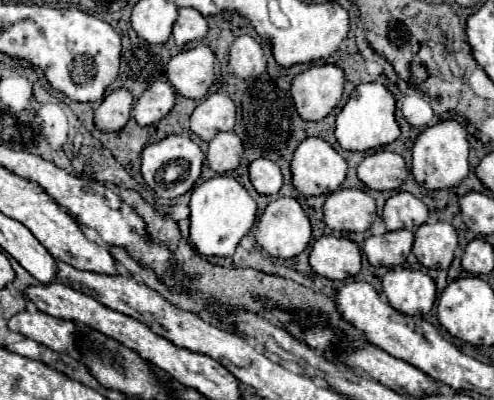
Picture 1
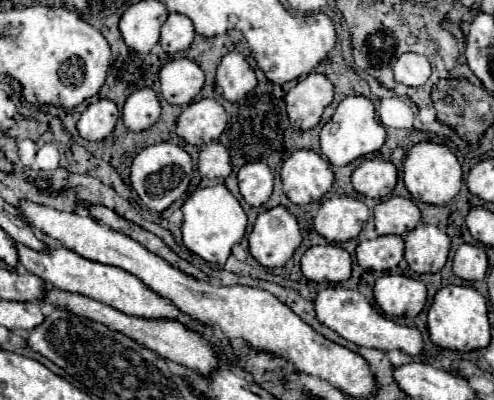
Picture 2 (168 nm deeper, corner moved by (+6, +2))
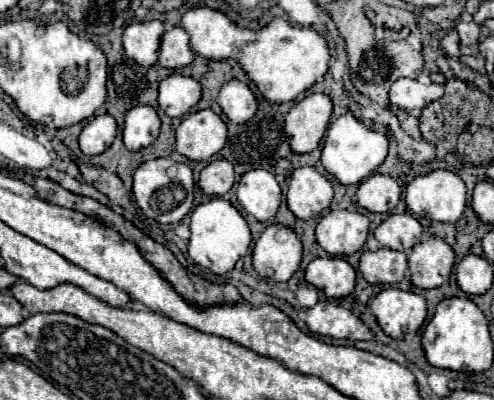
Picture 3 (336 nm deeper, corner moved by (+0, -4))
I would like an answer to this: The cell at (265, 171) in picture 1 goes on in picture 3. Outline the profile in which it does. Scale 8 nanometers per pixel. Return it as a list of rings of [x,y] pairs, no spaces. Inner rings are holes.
[[[265,169],[247,171],[237,185],[239,205],[261,223],[271,223],[281,205],[281,187]]]

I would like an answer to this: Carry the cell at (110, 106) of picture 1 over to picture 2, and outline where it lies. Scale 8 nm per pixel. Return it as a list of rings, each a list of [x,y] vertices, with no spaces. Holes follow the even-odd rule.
[[[97,99],[83,111],[77,129],[83,139],[99,141],[113,131],[117,119],[119,119],[117,105],[111,99]]]

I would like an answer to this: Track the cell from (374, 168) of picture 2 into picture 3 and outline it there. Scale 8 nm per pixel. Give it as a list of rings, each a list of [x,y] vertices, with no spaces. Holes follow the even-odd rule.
[[[371,175],[361,181],[357,191],[357,203],[371,213],[391,213],[401,197],[401,189],[395,179],[387,175]]]

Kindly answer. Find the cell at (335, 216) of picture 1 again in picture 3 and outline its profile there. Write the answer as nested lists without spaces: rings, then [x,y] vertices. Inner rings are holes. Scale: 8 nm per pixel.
[[[329,211],[315,229],[317,243],[333,257],[357,253],[367,239],[369,219],[351,211]]]

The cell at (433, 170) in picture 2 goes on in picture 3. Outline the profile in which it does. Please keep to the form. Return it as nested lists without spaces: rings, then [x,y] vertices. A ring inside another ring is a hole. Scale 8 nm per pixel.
[[[447,169],[415,177],[405,193],[407,209],[417,217],[455,223],[465,209],[465,183]]]

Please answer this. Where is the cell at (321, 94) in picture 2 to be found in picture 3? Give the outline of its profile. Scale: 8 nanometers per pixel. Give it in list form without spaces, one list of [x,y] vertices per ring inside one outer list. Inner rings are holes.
[[[311,93],[301,99],[285,117],[283,131],[293,153],[313,151],[327,131],[333,103],[325,93]]]

